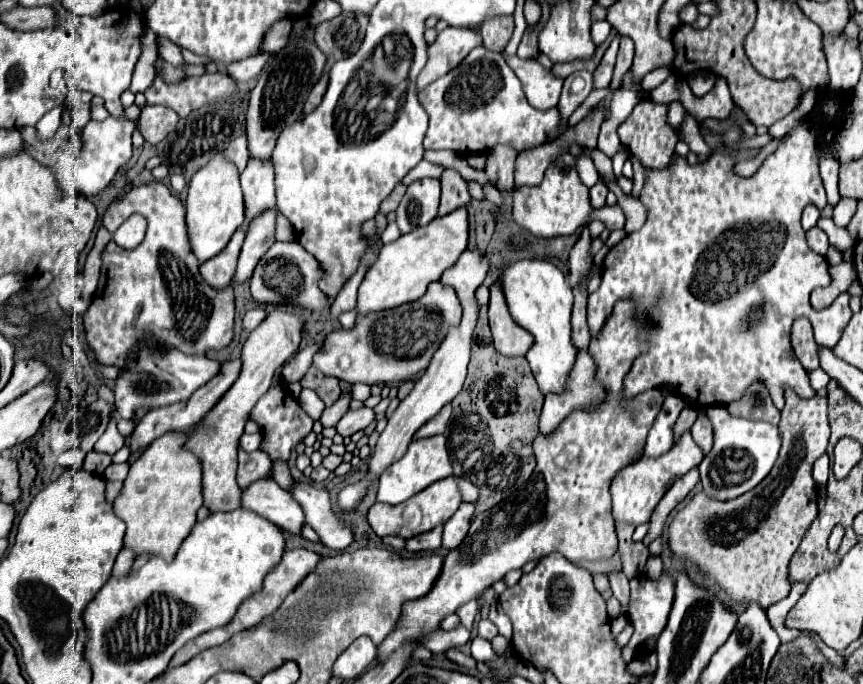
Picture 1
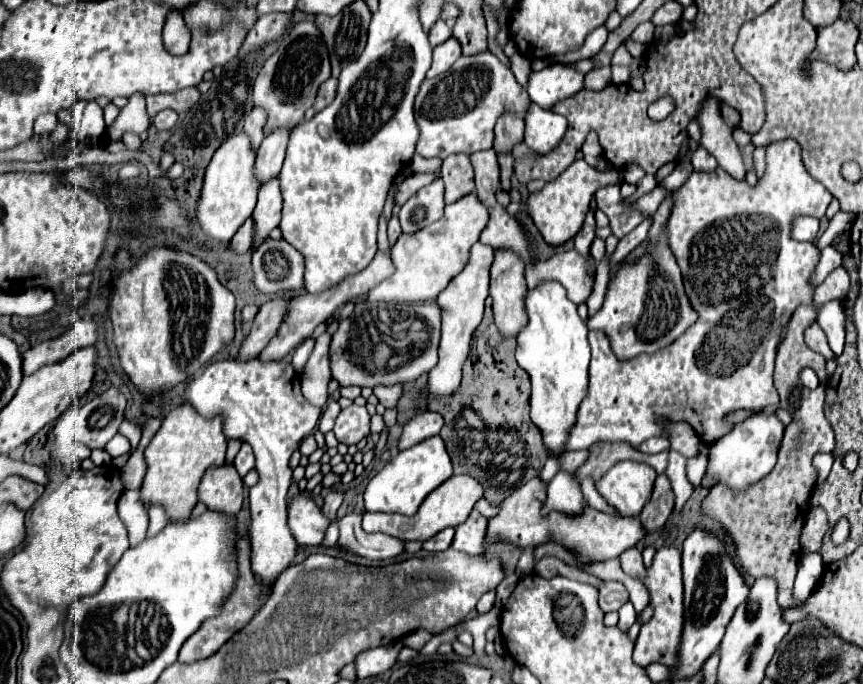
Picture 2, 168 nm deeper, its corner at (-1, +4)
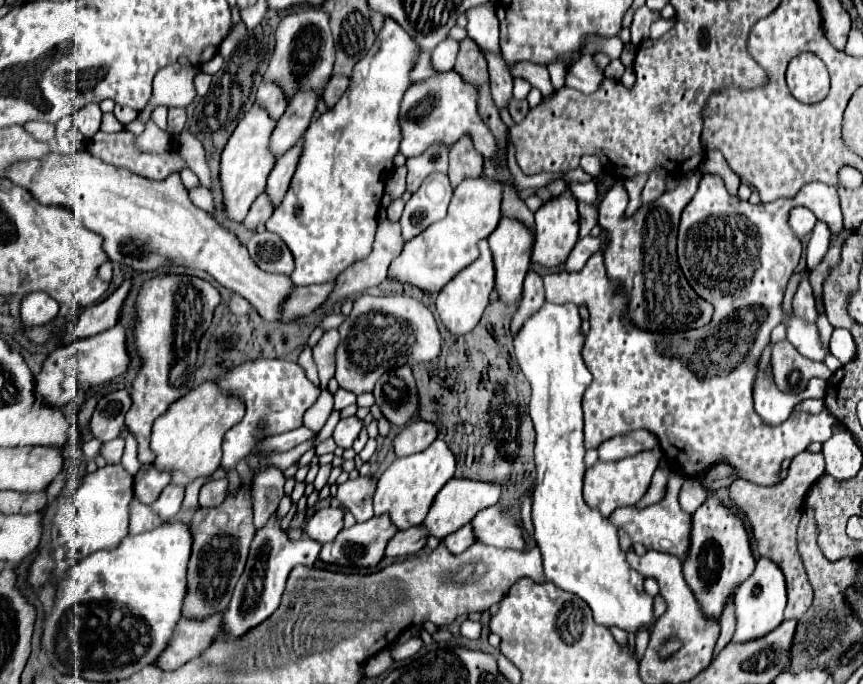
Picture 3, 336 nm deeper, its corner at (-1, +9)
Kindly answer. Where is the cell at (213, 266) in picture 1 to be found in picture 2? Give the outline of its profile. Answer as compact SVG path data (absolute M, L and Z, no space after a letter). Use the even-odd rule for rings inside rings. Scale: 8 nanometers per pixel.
M247 219L243 227L237 231L237 235L233 235L233 239L229 241L229 251L235 255L247 253L251 249L251 235L253 235L253 219Z

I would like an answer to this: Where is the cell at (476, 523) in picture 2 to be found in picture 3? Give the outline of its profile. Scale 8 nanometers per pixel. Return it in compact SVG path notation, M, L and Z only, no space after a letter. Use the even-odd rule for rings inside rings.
M491 506L481 510L471 522L477 542L497 548L513 548L523 550L525 538L517 520L503 510L501 506Z

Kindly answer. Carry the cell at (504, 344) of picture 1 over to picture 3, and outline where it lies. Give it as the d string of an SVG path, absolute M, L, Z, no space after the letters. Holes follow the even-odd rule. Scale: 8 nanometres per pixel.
M501 218L497 224L497 230L487 238L493 260L495 260L495 288L499 292L499 298L505 304L517 304L521 300L523 292L523 280L529 270L529 260L531 260L531 250L533 250L533 234L521 226L521 222L513 222L513 218Z

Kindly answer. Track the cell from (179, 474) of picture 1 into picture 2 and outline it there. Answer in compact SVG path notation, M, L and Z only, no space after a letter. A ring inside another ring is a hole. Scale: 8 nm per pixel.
M183 403L169 411L155 433L155 439L145 449L147 473L141 483L141 503L149 509L151 505L163 505L169 523L185 523L197 503L197 485L211 465L221 465L225 459L227 437L223 435L221 417L205 419L197 411Z

